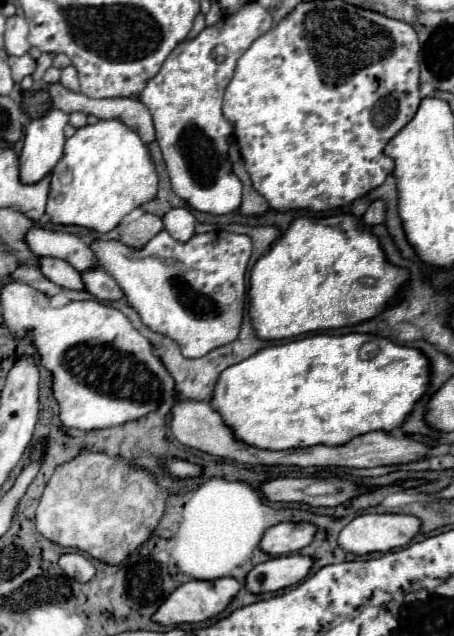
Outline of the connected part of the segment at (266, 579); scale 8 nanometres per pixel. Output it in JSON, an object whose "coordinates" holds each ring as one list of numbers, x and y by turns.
{"coordinates":[[290,554,290,556,272,558,250,570,250,574,246,576,246,588,254,594,276,592,304,580,310,568,312,568,310,556]]}

